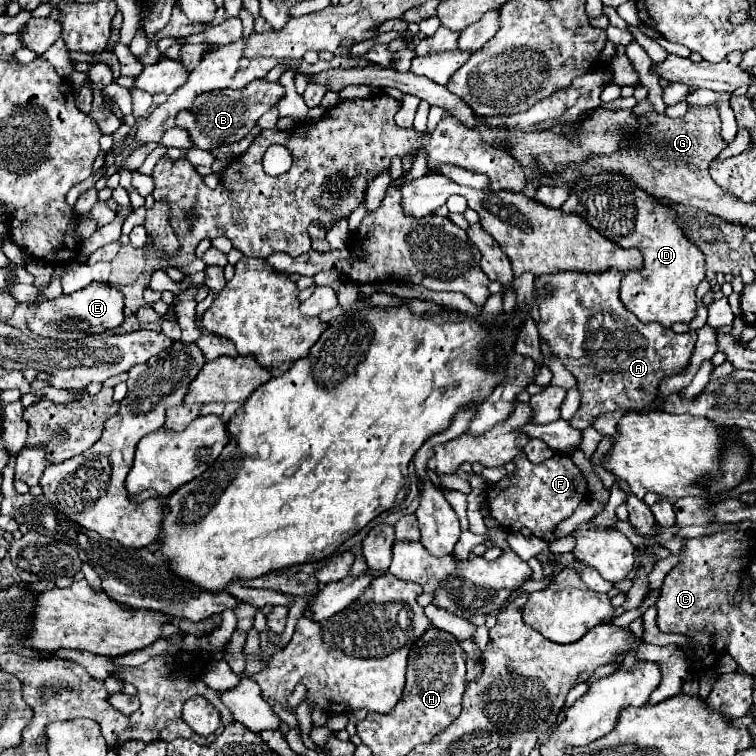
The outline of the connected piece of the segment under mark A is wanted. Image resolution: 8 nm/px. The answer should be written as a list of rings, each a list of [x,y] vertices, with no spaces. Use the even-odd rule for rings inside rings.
[[[605,271],[605,273],[549,273],[549,275],[539,275],[535,279],[535,291],[549,287],[549,291],[543,295],[537,295],[539,303],[539,337],[547,341],[549,349],[553,355],[561,359],[567,371],[575,375],[579,381],[579,391],[581,391],[581,407],[575,413],[575,417],[569,421],[577,429],[585,429],[595,417],[601,413],[610,413],[615,409],[645,409],[651,401],[657,397],[657,385],[665,375],[673,375],[681,371],[689,359],[691,359],[691,349],[695,347],[697,335],[695,331],[687,333],[675,333],[667,327],[661,327],[657,323],[641,323],[633,313],[629,313],[621,299],[619,291],[621,285],[621,275],[617,271]]]

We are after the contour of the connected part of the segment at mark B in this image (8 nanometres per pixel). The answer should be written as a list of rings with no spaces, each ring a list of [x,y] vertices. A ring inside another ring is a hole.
[[[263,79],[245,85],[243,89],[215,89],[195,97],[193,109],[185,109],[177,115],[175,125],[185,129],[193,141],[193,147],[211,151],[221,145],[241,141],[257,125],[259,117],[271,109],[279,97],[285,95],[285,89],[279,83],[267,83]]]

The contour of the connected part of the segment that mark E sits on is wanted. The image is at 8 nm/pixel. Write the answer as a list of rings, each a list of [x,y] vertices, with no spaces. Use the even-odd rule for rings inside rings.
[[[93,281],[85,289],[73,293],[73,295],[61,295],[53,301],[41,301],[33,309],[27,311],[27,323],[29,329],[35,335],[41,337],[51,337],[51,339],[83,339],[85,335],[95,335],[103,333],[107,329],[115,329],[123,323],[123,295],[121,291],[113,289],[107,283],[97,283]]]

